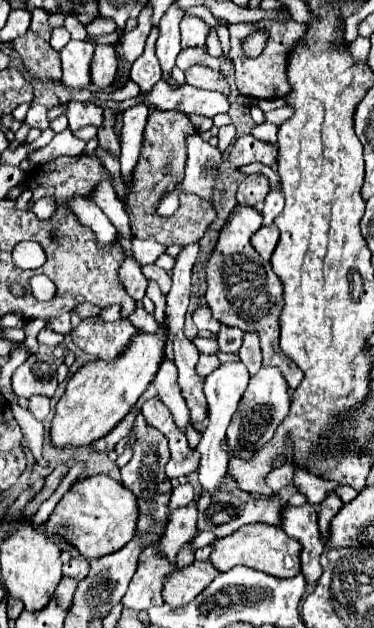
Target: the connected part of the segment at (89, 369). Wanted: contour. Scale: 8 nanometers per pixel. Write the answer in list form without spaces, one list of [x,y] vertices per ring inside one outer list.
[[[142,333],[138,339],[134,339],[134,343],[130,343],[126,355],[122,355],[118,363],[90,361],[76,375],[72,375],[64,395],[56,405],[56,415],[50,429],[52,445],[58,449],[82,447],[108,435],[150,385],[150,379],[154,377],[154,371],[158,371],[158,363],[164,355],[164,343],[166,335]]]

